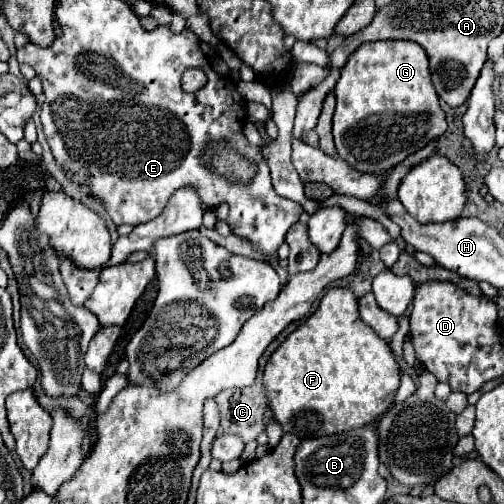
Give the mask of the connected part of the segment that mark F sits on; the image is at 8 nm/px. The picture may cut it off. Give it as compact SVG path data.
M329 288L319 308L271 354L263 372L263 388L273 418L281 424L283 432L293 432L299 438L319 438L369 424L383 416L393 404L399 378L399 366L389 344L379 338L371 326L361 322L353 292L349 288Z

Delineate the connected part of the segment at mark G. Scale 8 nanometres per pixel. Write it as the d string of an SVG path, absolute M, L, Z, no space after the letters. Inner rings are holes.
M409 40L361 44L341 68L335 97L333 136L337 154L361 172L381 174L447 130L445 112L431 82L427 54Z

